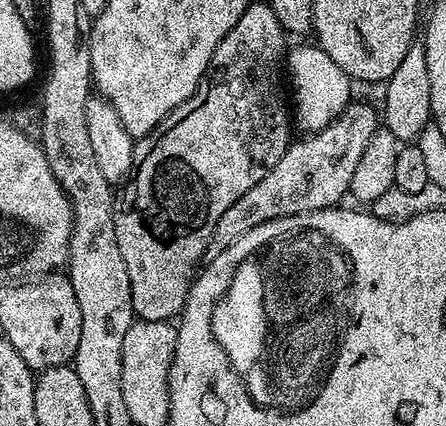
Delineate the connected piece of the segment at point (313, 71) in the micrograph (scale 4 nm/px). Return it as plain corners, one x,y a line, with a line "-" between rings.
315,43
300,44
289,54
288,76
292,79
290,112
294,117
295,127
299,131
301,128
301,133
321,132
332,120
338,119
350,103
348,97
350,78
332,61
330,54
326,54

